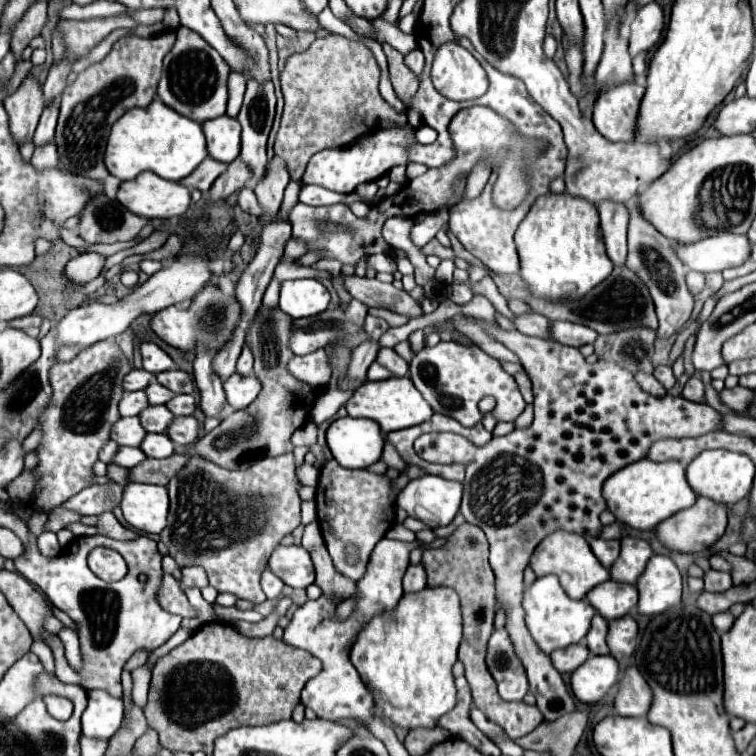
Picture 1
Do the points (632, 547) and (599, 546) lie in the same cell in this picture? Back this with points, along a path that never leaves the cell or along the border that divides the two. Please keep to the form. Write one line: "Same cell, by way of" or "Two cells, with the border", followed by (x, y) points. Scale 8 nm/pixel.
Two cells, with the border (609, 569), (615, 563), (615, 560), (617, 560), (617, 558), (619, 557), (620, 539)

